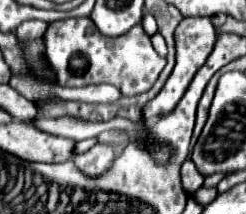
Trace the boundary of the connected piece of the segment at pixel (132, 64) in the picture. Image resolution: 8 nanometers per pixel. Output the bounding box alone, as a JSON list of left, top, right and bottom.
[43,17,165,97]

